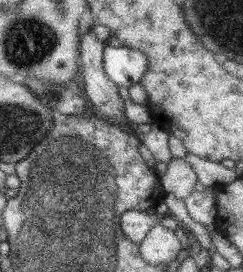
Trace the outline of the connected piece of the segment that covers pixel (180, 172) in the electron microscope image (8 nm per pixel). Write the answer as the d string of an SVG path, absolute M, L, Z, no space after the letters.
M171 158L167 171L158 179L162 189L171 193L176 199L183 201L195 189L197 177L189 163L183 158Z

